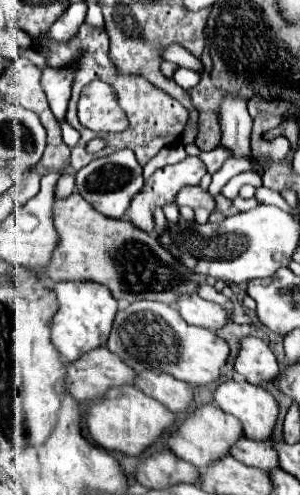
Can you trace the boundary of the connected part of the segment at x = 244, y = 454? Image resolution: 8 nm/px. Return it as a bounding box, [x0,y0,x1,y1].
[229,437,279,471]

